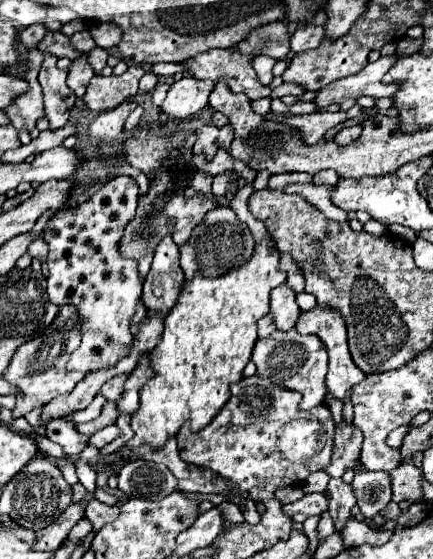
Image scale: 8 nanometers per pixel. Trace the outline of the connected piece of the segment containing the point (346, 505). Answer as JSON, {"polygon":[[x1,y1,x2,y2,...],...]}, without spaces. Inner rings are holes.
{"polygon":[[331,479,327,485,329,491,329,513,335,521,335,529,341,531,345,521,349,519,349,511,355,505,353,485,345,483,343,479]]}

